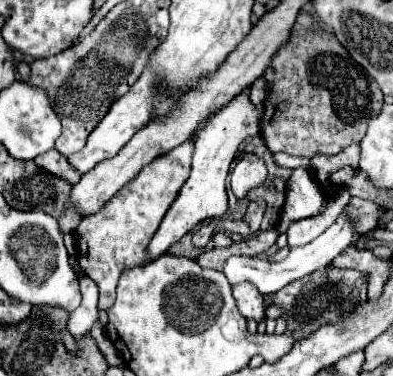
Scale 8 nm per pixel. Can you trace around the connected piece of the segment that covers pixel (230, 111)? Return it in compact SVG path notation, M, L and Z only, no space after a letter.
M245 90L245 96L235 96L221 112L213 116L213 120L209 120L209 124L205 124L201 136L195 142L191 174L181 186L175 202L167 210L159 230L149 242L149 250L147 250L149 260L155 260L161 254L165 254L171 244L179 242L181 236L193 230L199 222L223 218L227 214L229 206L227 206L225 180L229 174L229 164L235 160L239 144L245 138L259 134L259 120L261 120L261 106L253 106L253 102L249 100L249 90Z

